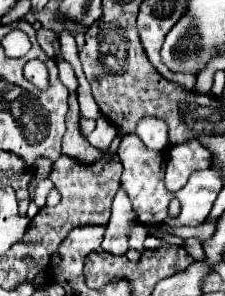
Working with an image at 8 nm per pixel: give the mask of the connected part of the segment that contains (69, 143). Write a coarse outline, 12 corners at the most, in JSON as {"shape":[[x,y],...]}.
{"shape":[[68,96],[66,134],[62,152],[92,164],[116,150],[102,152],[90,146],[78,128],[78,100]]}

